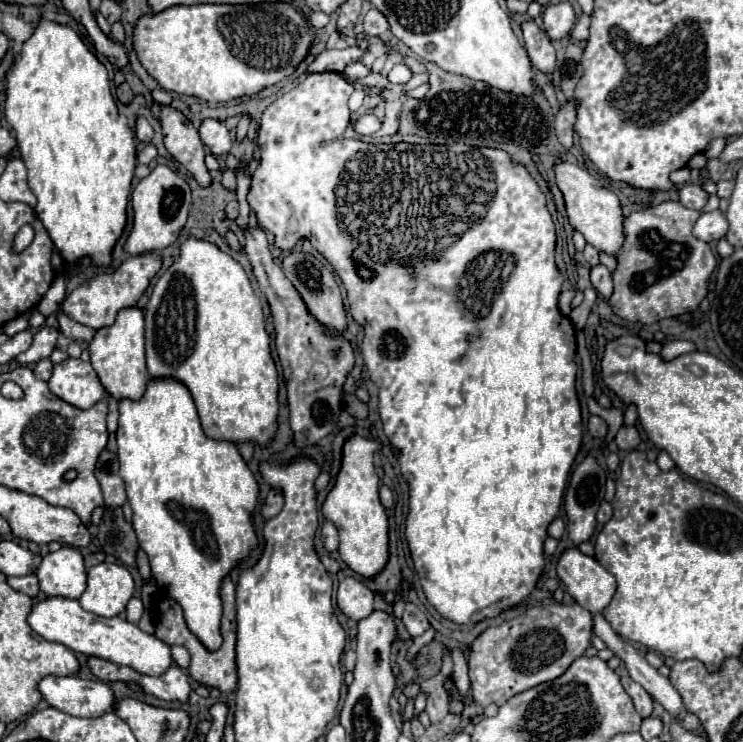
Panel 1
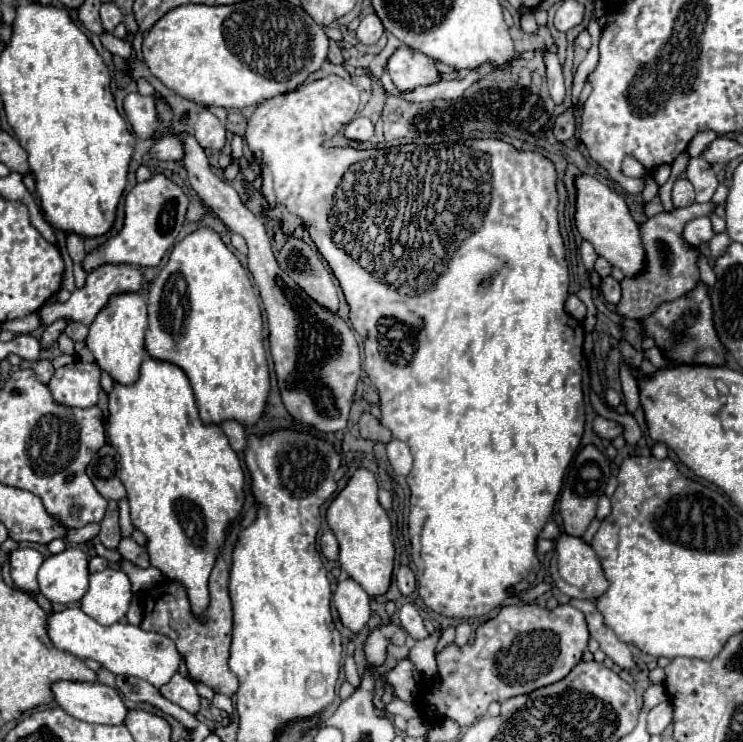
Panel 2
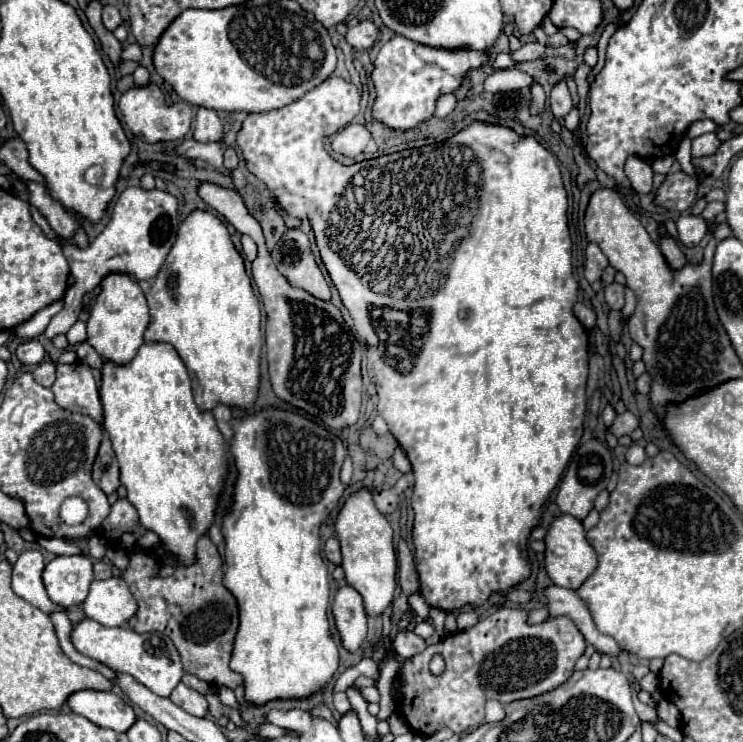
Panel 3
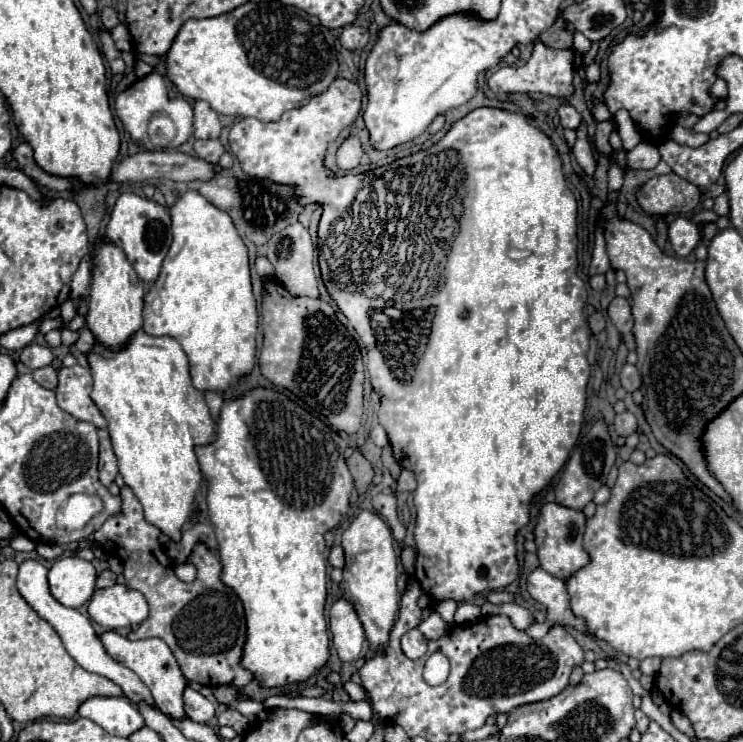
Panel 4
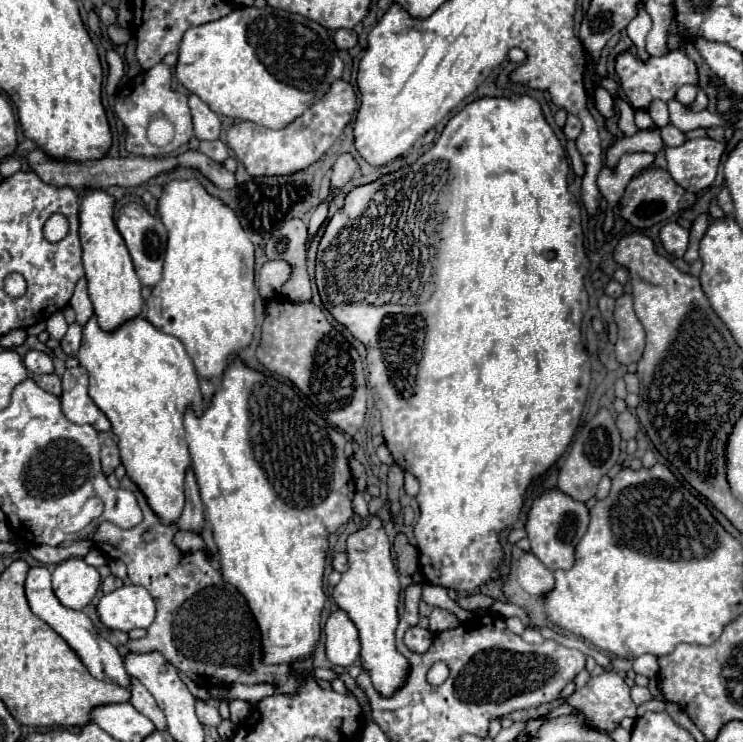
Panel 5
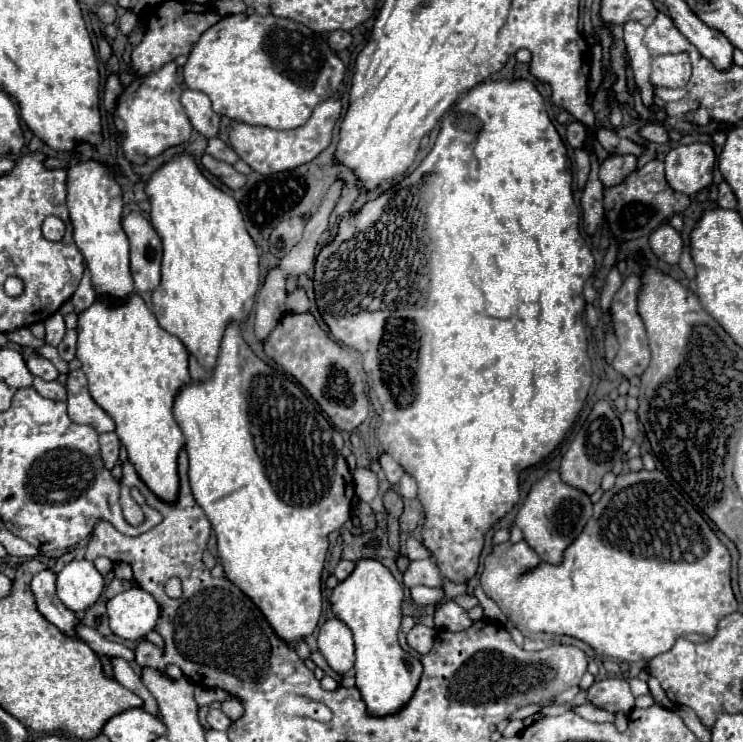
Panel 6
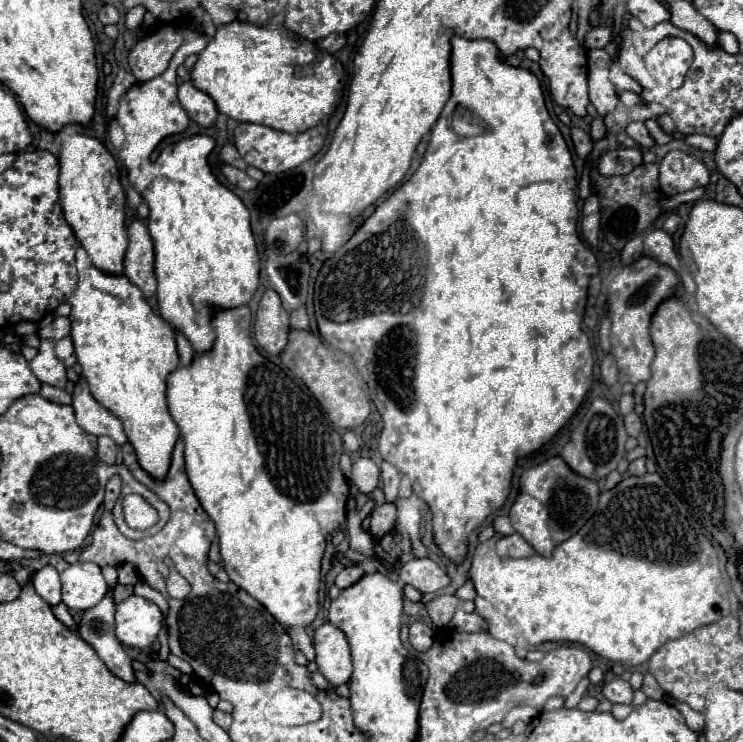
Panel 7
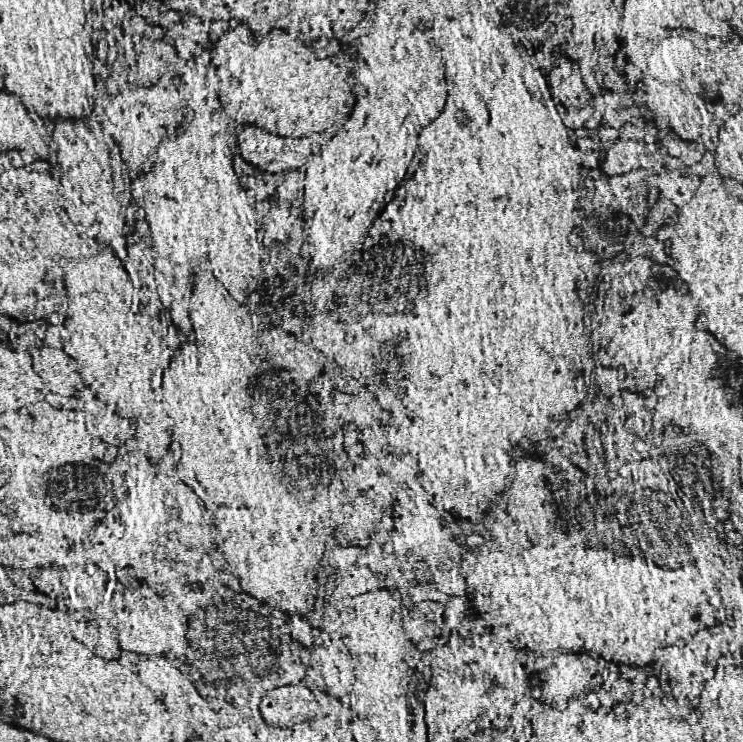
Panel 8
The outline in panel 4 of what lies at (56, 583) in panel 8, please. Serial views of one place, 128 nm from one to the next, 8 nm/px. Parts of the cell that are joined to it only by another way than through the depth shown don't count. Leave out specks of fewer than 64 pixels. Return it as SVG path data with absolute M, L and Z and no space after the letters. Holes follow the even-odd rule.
M24 560L24 562L20 564L20 568L18 568L16 588L18 588L20 596L22 596L48 624L52 624L52 628L54 628L54 630L58 632L58 636L62 638L66 652L68 652L84 670L94 672L94 674L100 674L100 676L104 676L104 678L116 682L116 684L124 690L124 696L126 696L130 702L134 702L134 704L146 702L148 706L152 706L154 710L158 710L158 706L154 704L154 698L152 698L148 686L146 686L132 670L128 670L126 666L122 666L120 662L116 662L114 658L110 658L110 656L106 654L104 646L100 644L100 640L98 640L98 636L96 636L96 632L94 632L94 628L92 628L92 622L90 622L84 614L80 614L78 610L62 606L62 604L50 594L46 574L48 574L48 570L46 570L46 566L44 566L42 562L38 562L38 560Z

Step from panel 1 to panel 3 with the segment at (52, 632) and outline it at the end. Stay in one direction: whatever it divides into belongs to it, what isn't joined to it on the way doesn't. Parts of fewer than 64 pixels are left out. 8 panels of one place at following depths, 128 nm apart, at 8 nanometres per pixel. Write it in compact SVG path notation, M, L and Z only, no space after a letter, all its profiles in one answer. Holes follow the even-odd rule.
M82 618L74 624L70 640L80 654L108 664L120 674L130 674L134 680L138 680L158 696L170 696L172 688L176 688L184 674L180 654L166 634L138 634L130 628L104 628L92 618Z

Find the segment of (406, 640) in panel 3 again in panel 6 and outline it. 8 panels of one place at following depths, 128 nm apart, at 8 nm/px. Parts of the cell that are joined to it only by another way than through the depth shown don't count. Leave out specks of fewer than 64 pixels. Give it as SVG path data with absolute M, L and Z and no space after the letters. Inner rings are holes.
M416 624L410 632L408 632L408 646L414 648L420 654L426 654L432 650L434 644L434 628L426 628L422 624Z

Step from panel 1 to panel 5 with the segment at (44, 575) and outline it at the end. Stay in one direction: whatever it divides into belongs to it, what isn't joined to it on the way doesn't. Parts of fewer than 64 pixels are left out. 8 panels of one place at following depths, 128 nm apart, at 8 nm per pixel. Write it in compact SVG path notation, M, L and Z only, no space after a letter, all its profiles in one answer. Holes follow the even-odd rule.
M68 558L52 572L52 588L56 598L72 610L82 610L92 602L100 586L100 574L82 558Z

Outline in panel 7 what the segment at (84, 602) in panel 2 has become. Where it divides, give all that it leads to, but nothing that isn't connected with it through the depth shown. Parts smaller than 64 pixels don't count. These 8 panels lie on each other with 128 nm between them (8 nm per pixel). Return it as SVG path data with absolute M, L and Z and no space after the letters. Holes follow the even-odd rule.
M128 596L116 604L116 636L126 646L148 648L160 630L160 610L142 596Z

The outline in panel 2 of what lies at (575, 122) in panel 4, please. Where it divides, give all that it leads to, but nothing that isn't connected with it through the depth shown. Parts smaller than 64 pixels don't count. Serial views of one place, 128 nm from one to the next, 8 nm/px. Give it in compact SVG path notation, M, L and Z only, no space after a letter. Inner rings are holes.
M542 50L542 56L544 56L544 64L546 64L546 80L548 80L548 90L550 90L550 96L556 104L560 104L564 100L564 78L562 78L562 66L560 66L560 60L554 52L550 50Z

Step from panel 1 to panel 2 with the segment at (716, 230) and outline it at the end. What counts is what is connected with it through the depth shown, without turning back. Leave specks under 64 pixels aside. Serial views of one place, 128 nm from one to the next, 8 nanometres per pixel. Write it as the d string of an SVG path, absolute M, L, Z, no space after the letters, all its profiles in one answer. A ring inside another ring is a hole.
M700 216L700 218L694 218L686 224L684 228L684 238L688 244L692 246L700 246L702 242L710 242L712 236L716 232L712 230L712 222L708 216Z

